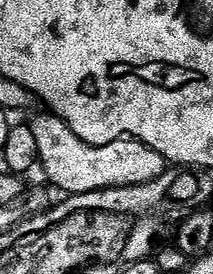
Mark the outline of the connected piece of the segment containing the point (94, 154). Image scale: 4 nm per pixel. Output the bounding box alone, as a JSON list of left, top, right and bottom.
[30,112,166,195]

